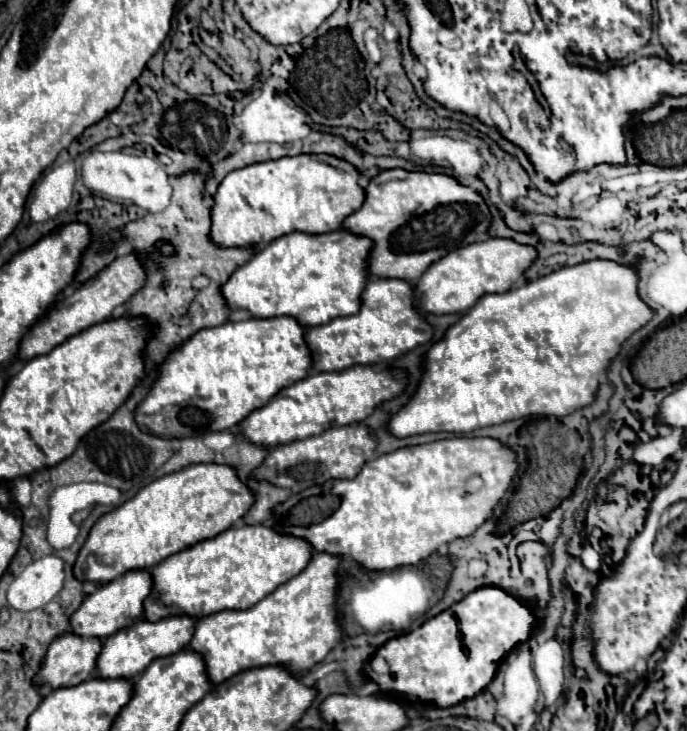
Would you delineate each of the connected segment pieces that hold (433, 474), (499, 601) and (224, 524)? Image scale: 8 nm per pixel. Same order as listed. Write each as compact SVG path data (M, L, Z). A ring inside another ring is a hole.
M455 437L415 447L403 447L393 453L379 455L373 461L367 461L355 479L331 481L331 487L323 489L323 493L337 497L339 507L323 521L313 525L285 525L275 531L281 535L293 535L309 541L309 545L317 553L323 551L339 557L349 555L365 571L391 571L403 565L419 563L453 539L469 537L493 515L493 507L507 491L515 471L515 455L491 437ZM473 475L477 475L477 479L483 479L483 487L477 489L477 493L467 491L467 479Z
M481 587L459 603L425 621L411 633L389 639L377 655L365 663L363 673L381 689L403 695L417 703L453 707L465 697L481 693L497 673L501 659L537 627L533 609L497 587ZM389 671L389 685L381 685L381 675Z
M213 463L189 465L189 469L181 469L181 473L169 473L155 479L153 483L145 485L133 499L99 517L77 555L77 569L83 575L83 581L93 581L97 585L105 585L127 571L151 569L153 565L157 565L157 561L163 561L173 553L179 553L187 547L193 547L205 539L227 531L249 511L251 505L253 493L245 487L245 483L237 479L235 469Z

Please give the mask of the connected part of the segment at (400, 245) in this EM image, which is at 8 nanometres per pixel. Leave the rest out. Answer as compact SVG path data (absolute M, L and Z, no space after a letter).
M389 169L369 181L361 209L349 215L341 227L373 241L373 249L367 257L369 275L413 283L437 257L445 257L449 249L485 241L489 221L491 215L483 197L459 185L453 177Z

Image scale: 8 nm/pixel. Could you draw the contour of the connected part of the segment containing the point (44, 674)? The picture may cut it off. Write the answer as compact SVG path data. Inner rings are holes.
M65 633L49 645L43 665L33 677L33 685L59 689L89 681L95 675L95 659L99 653L99 639L81 639L79 635Z

